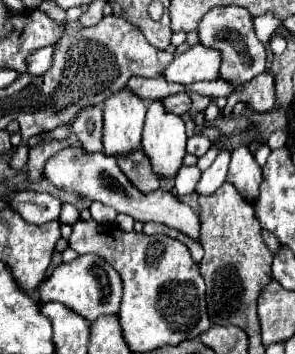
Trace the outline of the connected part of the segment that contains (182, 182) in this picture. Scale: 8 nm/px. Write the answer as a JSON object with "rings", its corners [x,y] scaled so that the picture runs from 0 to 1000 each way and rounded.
{"rings":[[[614,472],[614,483],[593,500],[593,534],[607,551],[641,551],[661,540],[661,523],[681,500],[675,472]]]}

